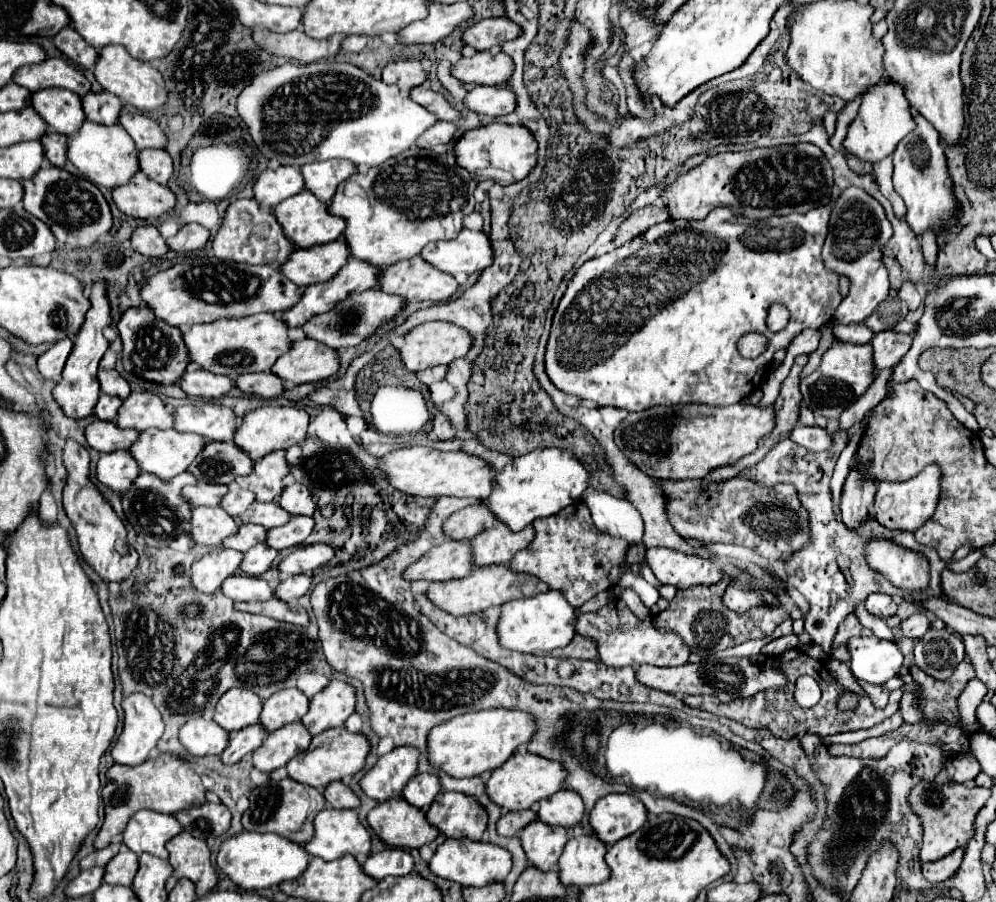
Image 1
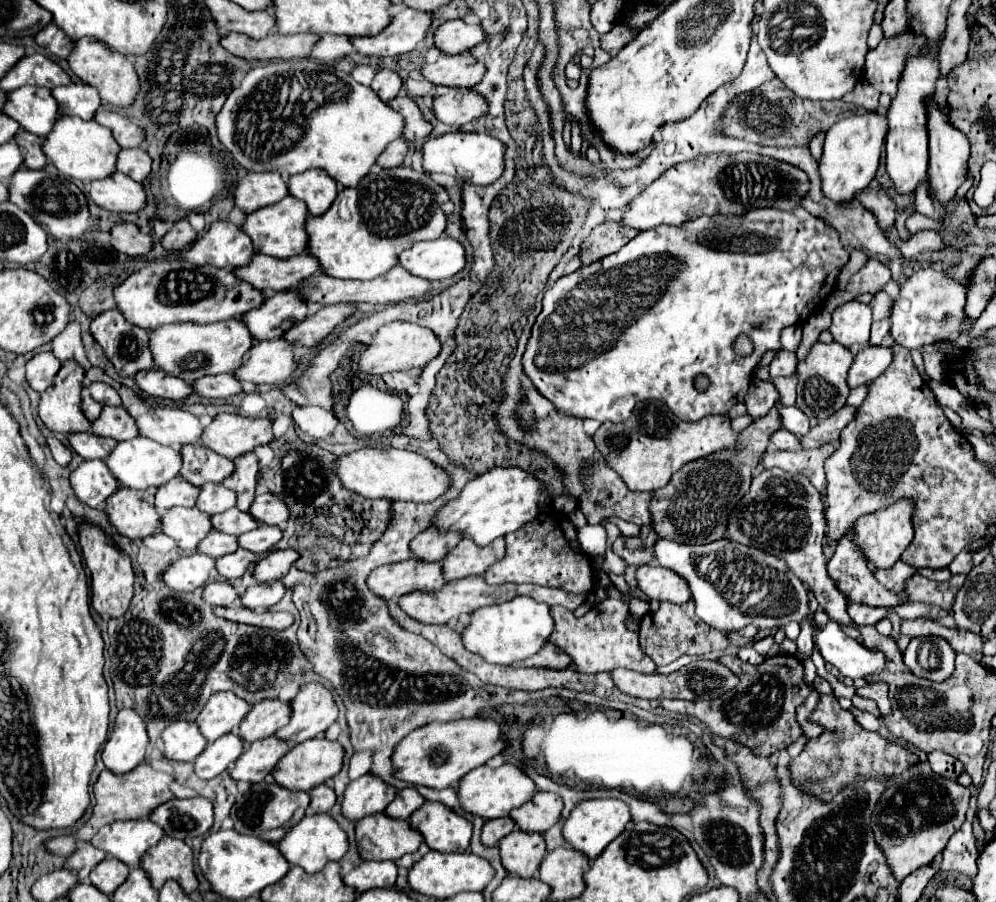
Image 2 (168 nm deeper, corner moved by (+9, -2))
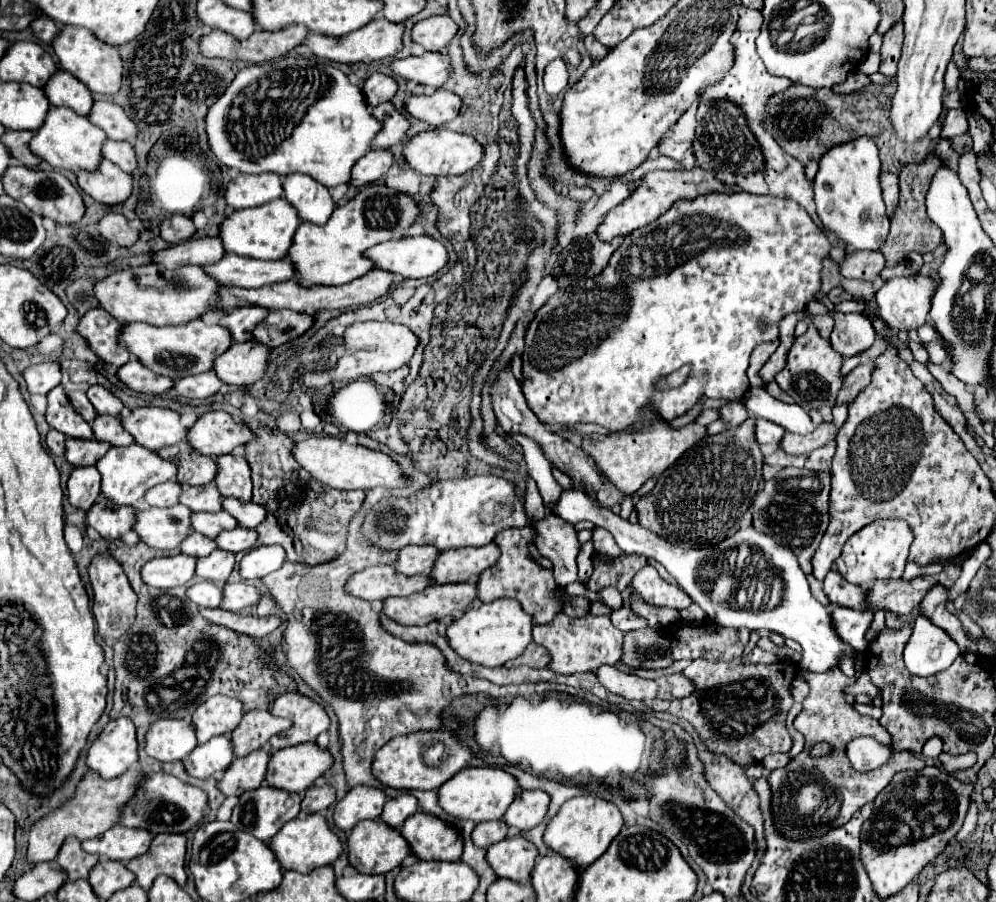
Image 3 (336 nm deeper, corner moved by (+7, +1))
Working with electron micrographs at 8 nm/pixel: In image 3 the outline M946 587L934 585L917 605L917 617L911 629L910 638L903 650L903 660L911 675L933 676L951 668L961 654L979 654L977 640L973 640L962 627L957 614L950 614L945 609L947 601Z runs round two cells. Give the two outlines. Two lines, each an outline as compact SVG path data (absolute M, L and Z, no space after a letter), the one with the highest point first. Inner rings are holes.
M934 585L917 605L917 613L948 633L948 636L959 646L961 654L979 654L978 641L973 640L964 630L957 614L952 615L945 609L947 591L948 589L943 585Z
M917 615L910 638L903 650L903 660L911 675L933 676L951 668L961 650L948 633Z

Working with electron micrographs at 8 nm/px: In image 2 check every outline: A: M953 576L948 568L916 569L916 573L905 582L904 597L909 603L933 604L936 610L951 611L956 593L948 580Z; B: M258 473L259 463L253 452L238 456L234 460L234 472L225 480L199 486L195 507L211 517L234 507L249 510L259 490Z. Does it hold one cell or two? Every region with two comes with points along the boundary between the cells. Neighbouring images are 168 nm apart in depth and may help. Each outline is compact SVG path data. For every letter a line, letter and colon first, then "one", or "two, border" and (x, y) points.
A: two, border (914, 573), (936, 581), (947, 581)
B: two, border (220, 483), (234, 492), (236, 497), (235, 506)

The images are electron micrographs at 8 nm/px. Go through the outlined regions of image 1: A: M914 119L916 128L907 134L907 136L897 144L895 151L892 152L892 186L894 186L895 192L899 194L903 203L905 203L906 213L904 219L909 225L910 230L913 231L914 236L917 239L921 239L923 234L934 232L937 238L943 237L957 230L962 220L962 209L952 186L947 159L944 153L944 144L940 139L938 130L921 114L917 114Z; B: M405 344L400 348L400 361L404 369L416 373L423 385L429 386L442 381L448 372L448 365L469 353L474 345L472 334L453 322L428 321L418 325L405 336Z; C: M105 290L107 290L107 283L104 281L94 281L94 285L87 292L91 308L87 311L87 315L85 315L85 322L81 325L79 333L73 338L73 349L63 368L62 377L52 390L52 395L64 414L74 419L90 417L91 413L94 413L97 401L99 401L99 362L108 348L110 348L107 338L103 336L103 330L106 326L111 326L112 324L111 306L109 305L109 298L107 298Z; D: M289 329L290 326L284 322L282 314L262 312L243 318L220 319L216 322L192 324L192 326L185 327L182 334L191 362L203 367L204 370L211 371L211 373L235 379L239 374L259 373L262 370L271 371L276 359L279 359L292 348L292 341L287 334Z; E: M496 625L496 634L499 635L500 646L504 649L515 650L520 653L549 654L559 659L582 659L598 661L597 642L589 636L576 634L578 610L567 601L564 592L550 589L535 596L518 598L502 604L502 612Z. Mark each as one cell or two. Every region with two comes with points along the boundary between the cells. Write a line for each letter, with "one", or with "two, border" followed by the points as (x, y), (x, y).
A: one
B: two, border (447, 365), (439, 364), (419, 370), (416, 373)
C: one
D: one
E: two, border (576, 634), (566, 645), (554, 648), (548, 653)

